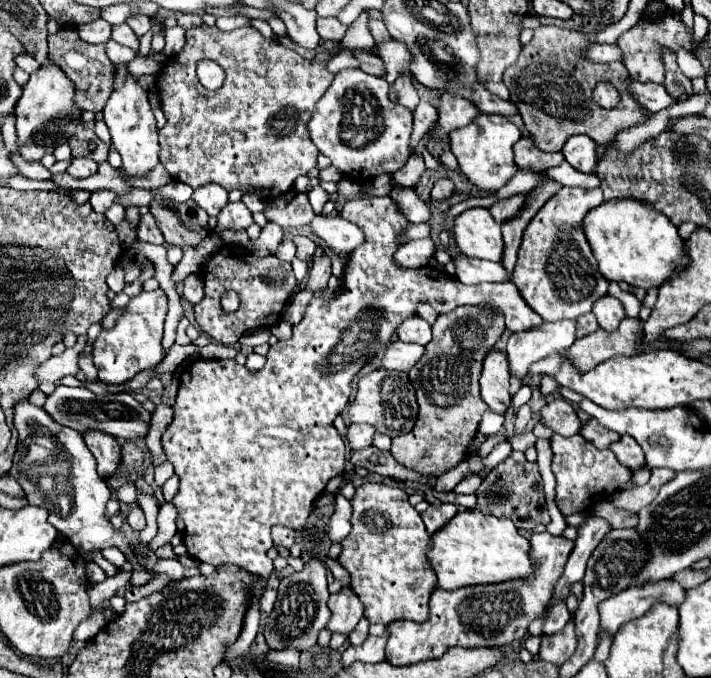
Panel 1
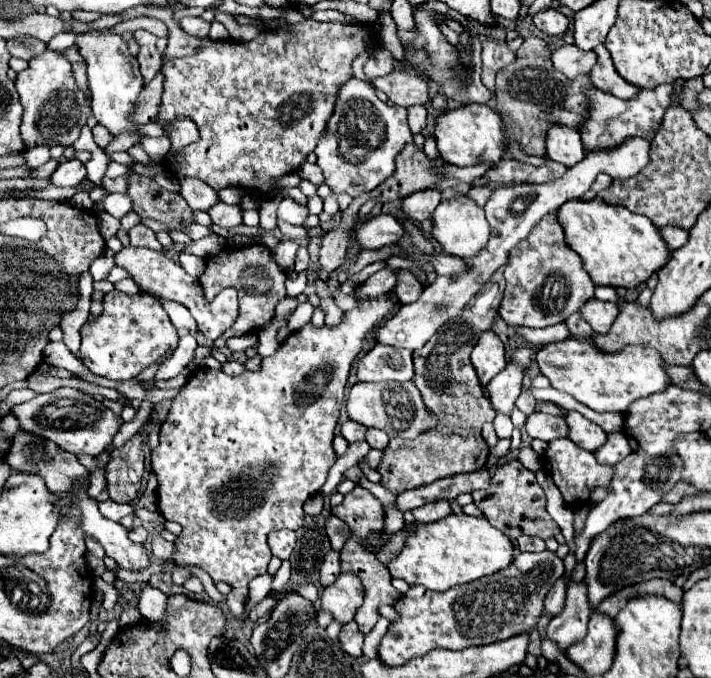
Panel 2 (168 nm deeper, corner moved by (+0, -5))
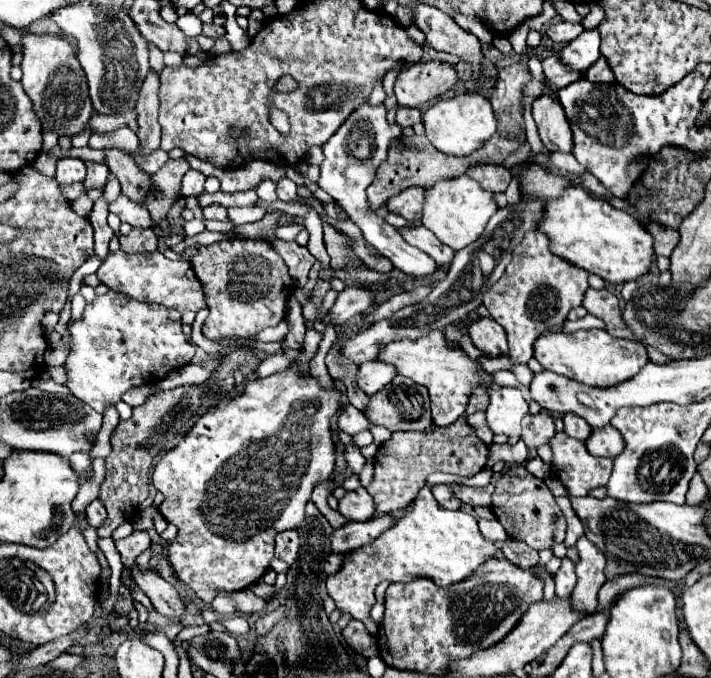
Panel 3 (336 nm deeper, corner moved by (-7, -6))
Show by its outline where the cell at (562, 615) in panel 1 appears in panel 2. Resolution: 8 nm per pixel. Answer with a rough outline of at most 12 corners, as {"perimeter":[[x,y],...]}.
{"perimeter":[[560,578],[546,594],[544,610],[552,616],[562,612],[566,586]]}

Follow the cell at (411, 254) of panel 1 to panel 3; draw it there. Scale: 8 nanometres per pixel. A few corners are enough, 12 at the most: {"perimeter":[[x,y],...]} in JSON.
{"perimeter":[[351,285],[329,309],[329,323],[341,327],[347,319],[369,313],[373,291]]}

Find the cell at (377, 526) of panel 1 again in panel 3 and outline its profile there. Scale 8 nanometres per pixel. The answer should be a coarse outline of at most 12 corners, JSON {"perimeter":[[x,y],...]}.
{"perimeter":[[365,487],[347,491],[337,511],[349,521],[369,521],[375,509]]}

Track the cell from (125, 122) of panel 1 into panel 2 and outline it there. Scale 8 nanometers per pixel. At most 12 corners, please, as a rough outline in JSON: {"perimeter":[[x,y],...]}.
{"perimeter":[[106,30],[78,36],[90,108],[112,136],[132,122],[144,80],[124,40]]}

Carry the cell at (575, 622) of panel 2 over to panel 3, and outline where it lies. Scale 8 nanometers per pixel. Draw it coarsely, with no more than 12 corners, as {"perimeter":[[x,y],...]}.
{"perimeter":[[583,535],[573,607],[595,613],[605,583],[605,555]]}

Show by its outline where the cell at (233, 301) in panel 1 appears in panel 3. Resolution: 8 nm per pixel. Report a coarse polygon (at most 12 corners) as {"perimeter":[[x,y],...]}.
{"perimeter":[[109,253],[95,271],[113,291],[179,313],[205,307],[189,263]]}

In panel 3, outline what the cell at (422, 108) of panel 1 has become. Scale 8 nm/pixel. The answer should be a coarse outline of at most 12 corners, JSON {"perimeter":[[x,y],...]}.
{"perimeter":[[399,107],[397,125],[411,127],[421,121],[421,109]]}

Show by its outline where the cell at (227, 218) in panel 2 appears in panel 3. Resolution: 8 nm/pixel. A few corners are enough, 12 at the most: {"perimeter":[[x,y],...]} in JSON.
{"perimeter":[[219,203],[203,207],[205,219],[227,221],[227,209]]}

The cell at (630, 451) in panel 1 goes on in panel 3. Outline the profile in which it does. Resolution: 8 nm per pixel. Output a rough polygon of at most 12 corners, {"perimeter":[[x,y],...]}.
{"perimeter":[[613,425],[593,429],[585,445],[593,457],[615,459],[625,447]]}

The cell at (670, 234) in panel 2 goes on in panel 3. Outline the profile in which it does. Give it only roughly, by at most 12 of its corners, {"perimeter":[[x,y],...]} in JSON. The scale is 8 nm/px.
{"perimeter":[[645,225],[655,239],[655,255],[669,257],[679,243],[677,229]]}

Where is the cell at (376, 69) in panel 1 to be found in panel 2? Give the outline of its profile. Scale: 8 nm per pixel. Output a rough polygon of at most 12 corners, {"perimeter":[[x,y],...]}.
{"perimeter":[[394,70],[374,78],[396,106],[426,104],[428,82],[414,72]]}

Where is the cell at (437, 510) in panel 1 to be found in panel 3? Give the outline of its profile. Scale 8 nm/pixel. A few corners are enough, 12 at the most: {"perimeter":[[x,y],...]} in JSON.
{"perimeter":[[433,485],[431,493],[447,509],[459,509],[451,485]]}

